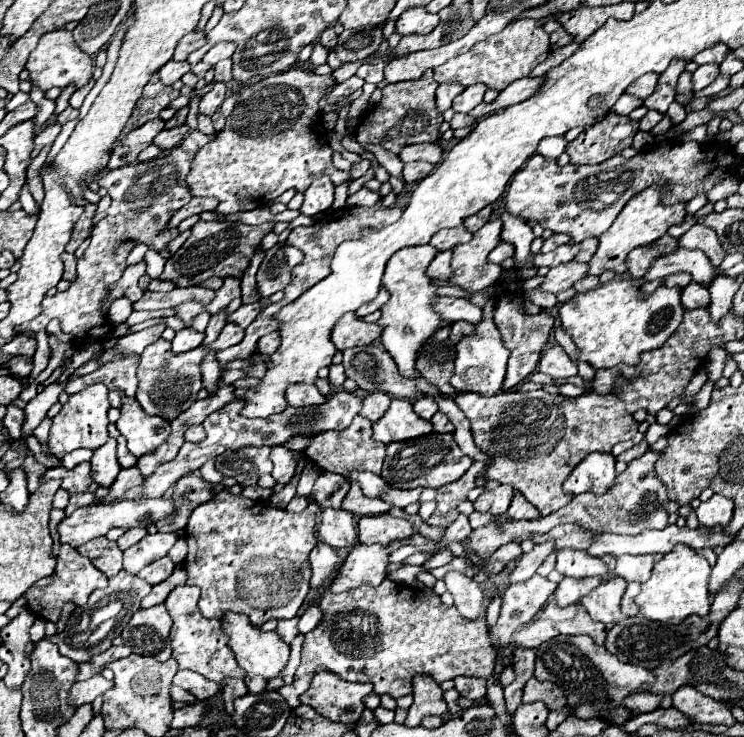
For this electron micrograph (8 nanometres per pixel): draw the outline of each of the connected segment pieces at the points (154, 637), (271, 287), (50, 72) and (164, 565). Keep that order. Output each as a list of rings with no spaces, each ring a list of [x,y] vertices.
[[[163,604],[139,610],[131,616],[121,636],[135,654],[153,656],[161,662],[171,658],[171,616]]]
[[[273,246],[265,252],[265,260],[257,272],[257,292],[261,298],[283,290],[291,280],[291,268],[297,266],[303,258],[303,252],[293,246]]]
[[[53,30],[53,32],[47,32],[41,36],[37,48],[31,52],[29,60],[27,60],[27,66],[29,70],[29,78],[33,82],[37,82],[37,86],[45,92],[53,86],[57,88],[65,88],[67,84],[75,84],[77,88],[85,86],[89,80],[91,80],[91,74],[93,74],[93,58],[89,54],[85,54],[83,50],[79,50],[79,46],[75,44],[73,40],[73,34],[69,30]]]
[[[165,556],[165,558],[157,560],[157,562],[147,564],[147,566],[145,566],[137,576],[141,576],[141,578],[143,578],[143,580],[147,580],[151,586],[155,586],[155,584],[159,584],[159,582],[167,580],[167,576],[169,576],[169,574],[173,574],[173,568],[175,568],[173,560],[171,560],[169,556]]]

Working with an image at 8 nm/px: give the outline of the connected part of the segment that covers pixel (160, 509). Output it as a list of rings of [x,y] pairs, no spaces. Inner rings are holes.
[[[163,498],[143,500],[143,502],[127,500],[127,502],[119,502],[119,504],[115,504],[115,506],[95,504],[95,506],[87,506],[87,508],[77,508],[71,516],[65,516],[65,518],[59,522],[60,543],[69,544],[69,546],[77,548],[79,544],[85,544],[85,542],[89,542],[89,540],[93,540],[93,538],[105,536],[111,528],[137,528],[137,526],[147,528],[145,524],[139,522],[145,514],[151,514],[151,524],[155,524],[159,518],[165,518],[165,516],[169,516],[171,512],[173,512],[171,500],[163,500]]]

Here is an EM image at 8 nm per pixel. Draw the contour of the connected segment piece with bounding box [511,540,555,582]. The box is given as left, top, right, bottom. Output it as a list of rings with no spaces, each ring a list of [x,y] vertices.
[[[547,540],[543,544],[535,544],[533,550],[529,554],[523,554],[519,560],[517,560],[517,568],[513,570],[511,574],[511,582],[523,582],[523,580],[529,580],[537,568],[545,562],[545,558],[555,552],[555,542],[553,540]]]

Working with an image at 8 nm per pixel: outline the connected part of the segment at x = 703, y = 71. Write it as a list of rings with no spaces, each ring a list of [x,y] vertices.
[[[717,64],[699,66],[699,68],[693,72],[693,88],[695,88],[695,92],[703,90],[705,86],[709,86],[717,76],[719,76],[719,66],[717,66]]]

